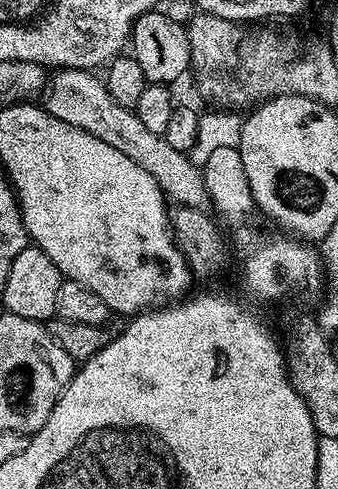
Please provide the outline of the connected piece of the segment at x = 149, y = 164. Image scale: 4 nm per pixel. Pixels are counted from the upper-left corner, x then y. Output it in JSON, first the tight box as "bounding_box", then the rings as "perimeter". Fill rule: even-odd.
{"bounding_box":[45,69,209,208],"perimeter":[[[77,69],[56,70],[45,88],[47,112],[69,125],[77,125],[77,129],[85,129],[85,133],[93,133],[93,137],[105,141],[105,145],[113,145],[113,149],[125,153],[125,157],[132,161],[137,161],[137,165],[141,165],[141,169],[145,169],[145,173],[157,181],[164,196],[172,204],[206,208],[209,200],[200,164],[194,163],[184,152],[173,149],[173,145],[169,145],[163,135],[145,129],[141,117],[137,117],[132,108],[117,105],[117,101],[109,97],[106,82],[97,76],[98,74]]]}

